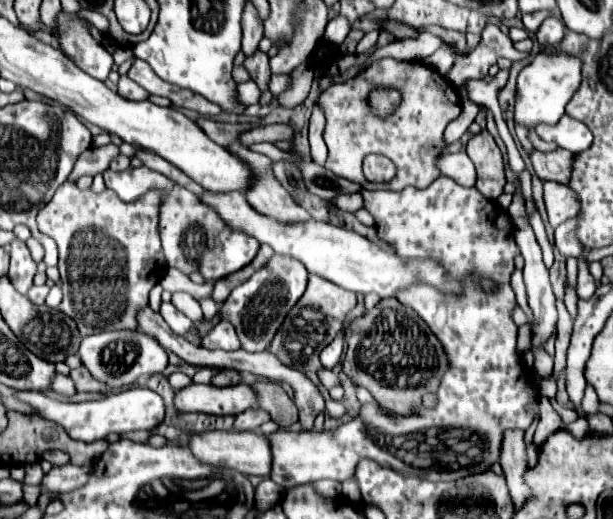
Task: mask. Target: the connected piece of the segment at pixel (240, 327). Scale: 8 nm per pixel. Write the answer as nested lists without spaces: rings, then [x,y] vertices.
[[[275,254],[273,260],[257,270],[245,284],[237,286],[229,298],[221,304],[223,320],[235,324],[237,336],[241,340],[241,348],[247,352],[263,352],[273,340],[277,328],[281,326],[287,312],[297,304],[307,288],[307,270],[297,260],[289,260],[287,256]]]

